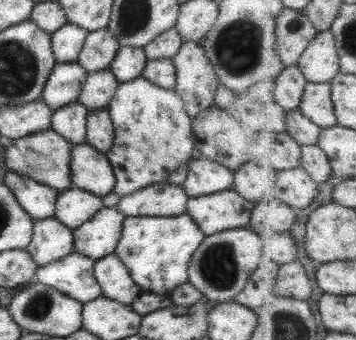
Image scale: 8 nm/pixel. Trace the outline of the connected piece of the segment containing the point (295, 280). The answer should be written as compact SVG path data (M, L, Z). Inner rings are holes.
M301 262L281 265L276 292L285 298L311 298L311 280Z

